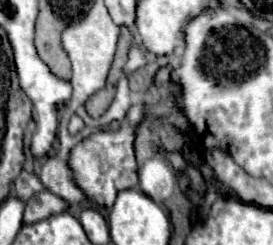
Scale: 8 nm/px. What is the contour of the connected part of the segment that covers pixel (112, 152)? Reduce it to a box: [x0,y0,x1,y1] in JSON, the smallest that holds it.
[70,100,146,208]

